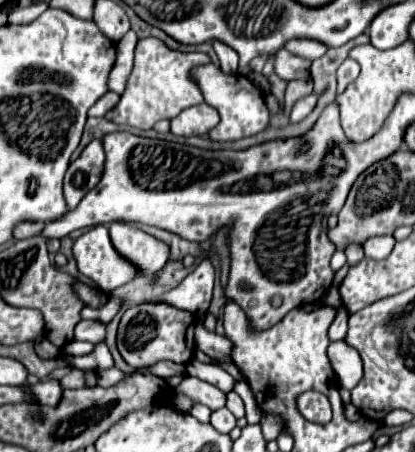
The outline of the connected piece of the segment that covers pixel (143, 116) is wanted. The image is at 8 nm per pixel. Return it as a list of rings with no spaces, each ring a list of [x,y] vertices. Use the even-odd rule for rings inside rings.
[[[141,38],[135,50],[135,68],[129,76],[127,88],[119,100],[119,104],[107,112],[107,118],[115,124],[127,124],[133,128],[149,130],[159,120],[171,120],[179,112],[189,106],[197,106],[203,102],[199,88],[191,82],[189,70],[199,62],[209,62],[207,54],[199,52],[177,52],[169,50],[161,40],[155,38]]]

